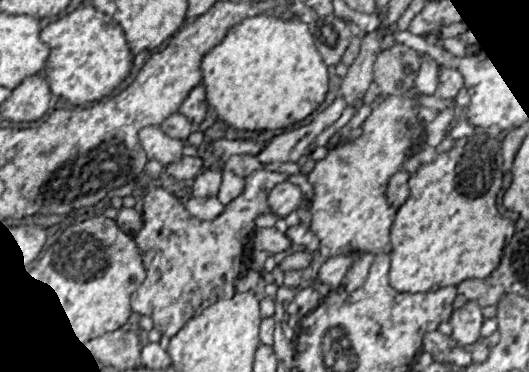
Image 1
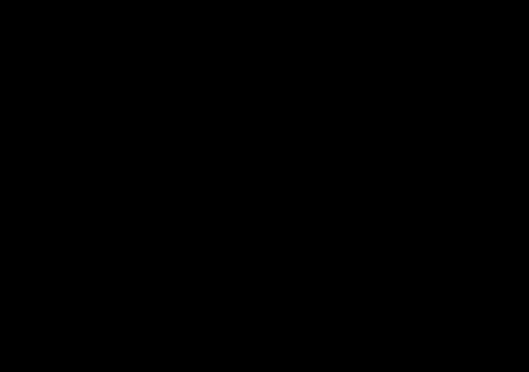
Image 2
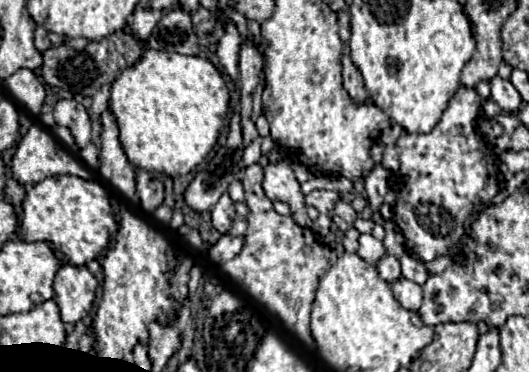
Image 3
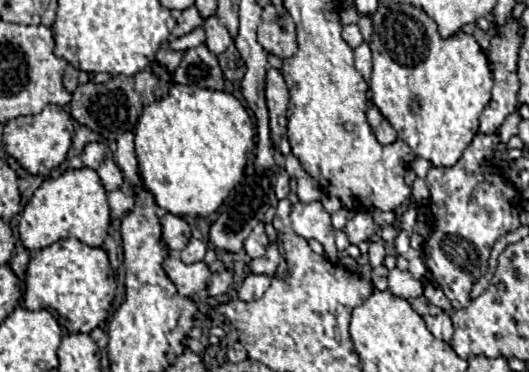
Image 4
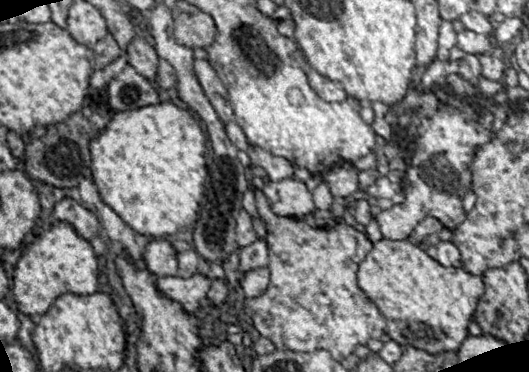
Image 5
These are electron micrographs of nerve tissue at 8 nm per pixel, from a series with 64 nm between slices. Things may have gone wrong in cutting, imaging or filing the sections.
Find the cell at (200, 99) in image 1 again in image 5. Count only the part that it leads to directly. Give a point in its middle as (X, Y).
(162, 260)

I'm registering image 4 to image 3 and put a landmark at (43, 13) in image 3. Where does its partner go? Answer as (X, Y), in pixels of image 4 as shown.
(71, 47)

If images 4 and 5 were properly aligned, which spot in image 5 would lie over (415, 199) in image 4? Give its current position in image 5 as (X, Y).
(379, 139)

